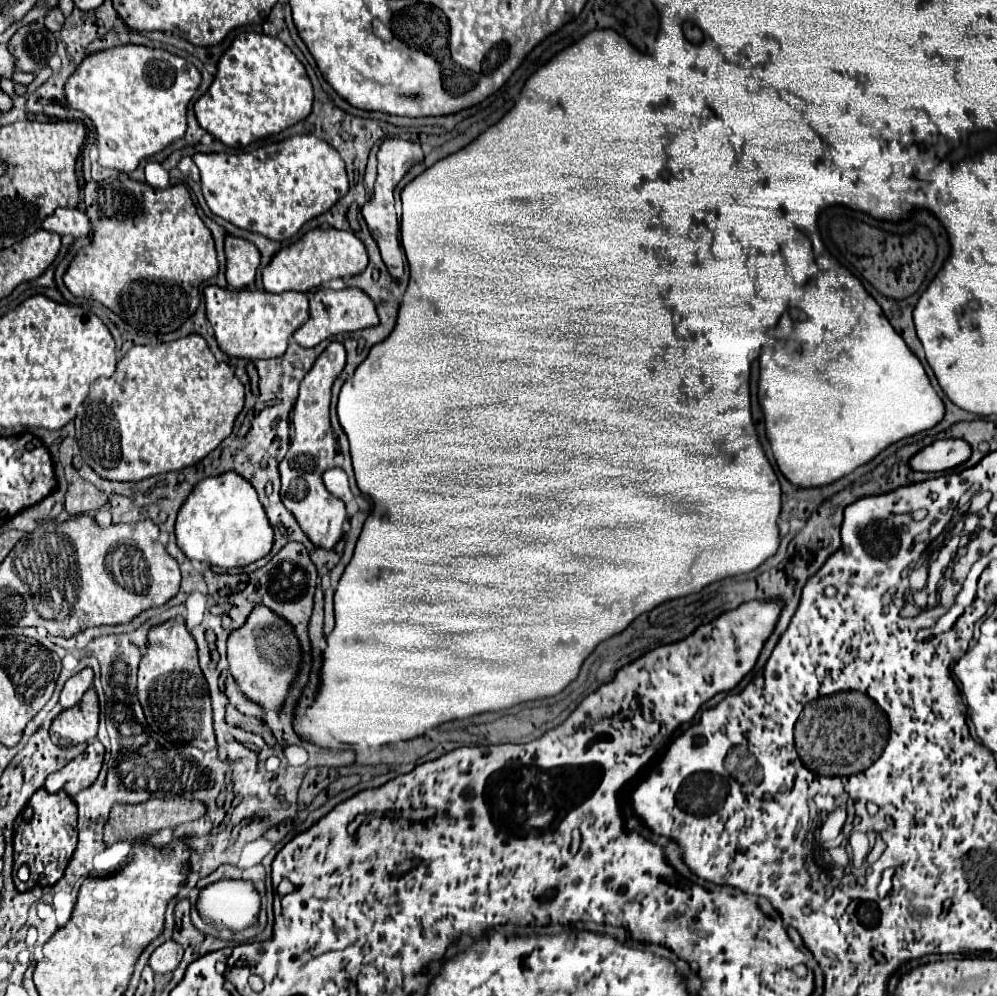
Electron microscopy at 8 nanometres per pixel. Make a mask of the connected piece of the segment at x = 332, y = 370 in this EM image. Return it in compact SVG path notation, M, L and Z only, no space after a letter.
M332 341L320 353L308 375L302 379L300 393L292 409L294 437L286 457L280 463L282 503L288 511L292 511L292 515L296 517L308 539L320 549L334 549L334 545L342 537L342 525L346 521L346 505L338 497L334 497L322 483L324 471L334 467L334 457L336 457L336 437L332 433L330 415L328 415L330 389L336 377L342 373L344 365L346 365L346 349L342 343Z

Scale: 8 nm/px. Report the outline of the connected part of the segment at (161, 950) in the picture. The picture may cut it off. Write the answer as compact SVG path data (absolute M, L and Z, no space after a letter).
M166 941L152 953L150 967L154 973L172 973L180 961L182 961L180 945L174 941Z

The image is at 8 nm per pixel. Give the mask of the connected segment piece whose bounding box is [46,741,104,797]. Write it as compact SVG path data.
M94 741L88 745L88 749L72 759L64 769L52 773L46 781L46 791L48 793L58 793L64 791L70 797L74 797L76 793L80 793L82 789L90 787L100 769L102 769L102 759L104 759L104 747L100 741Z

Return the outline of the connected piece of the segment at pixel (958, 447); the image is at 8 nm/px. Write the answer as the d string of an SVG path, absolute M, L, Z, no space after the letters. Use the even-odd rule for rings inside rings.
M962 439L934 441L910 459L914 471L948 471L966 463L972 455L972 447Z

